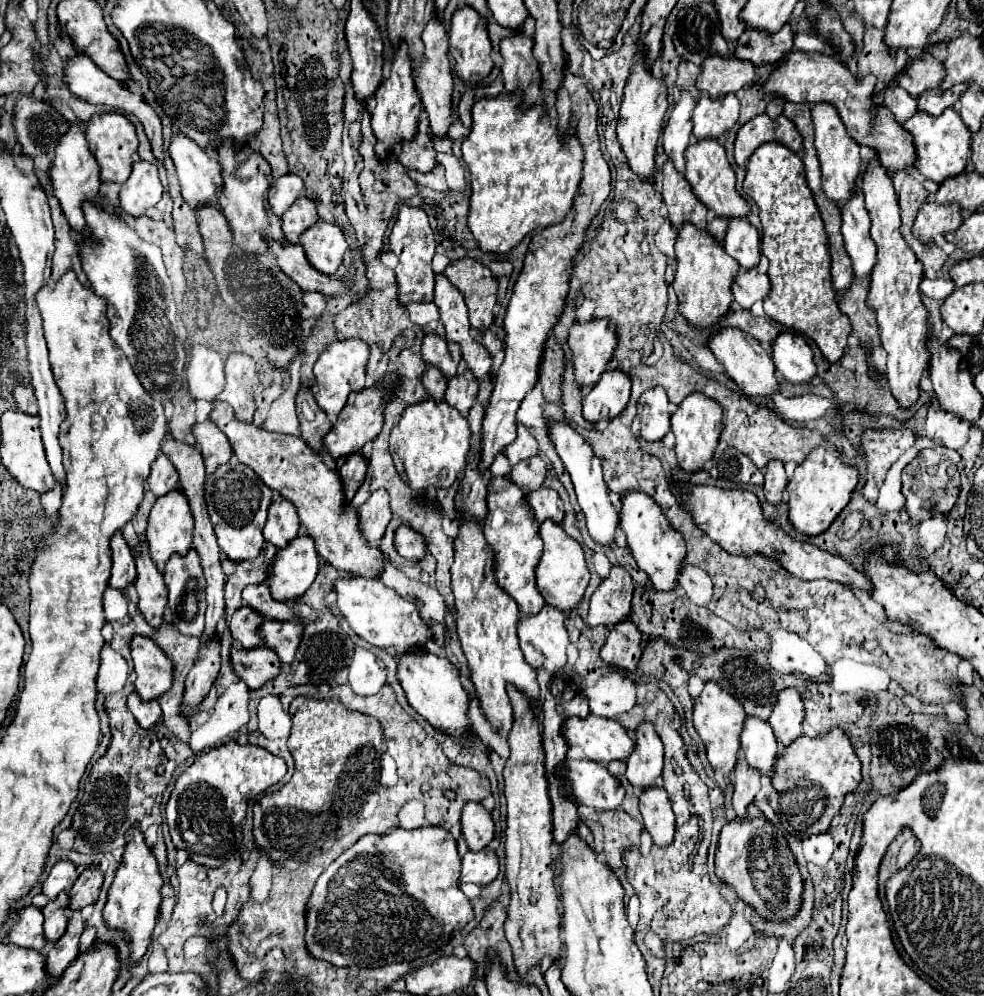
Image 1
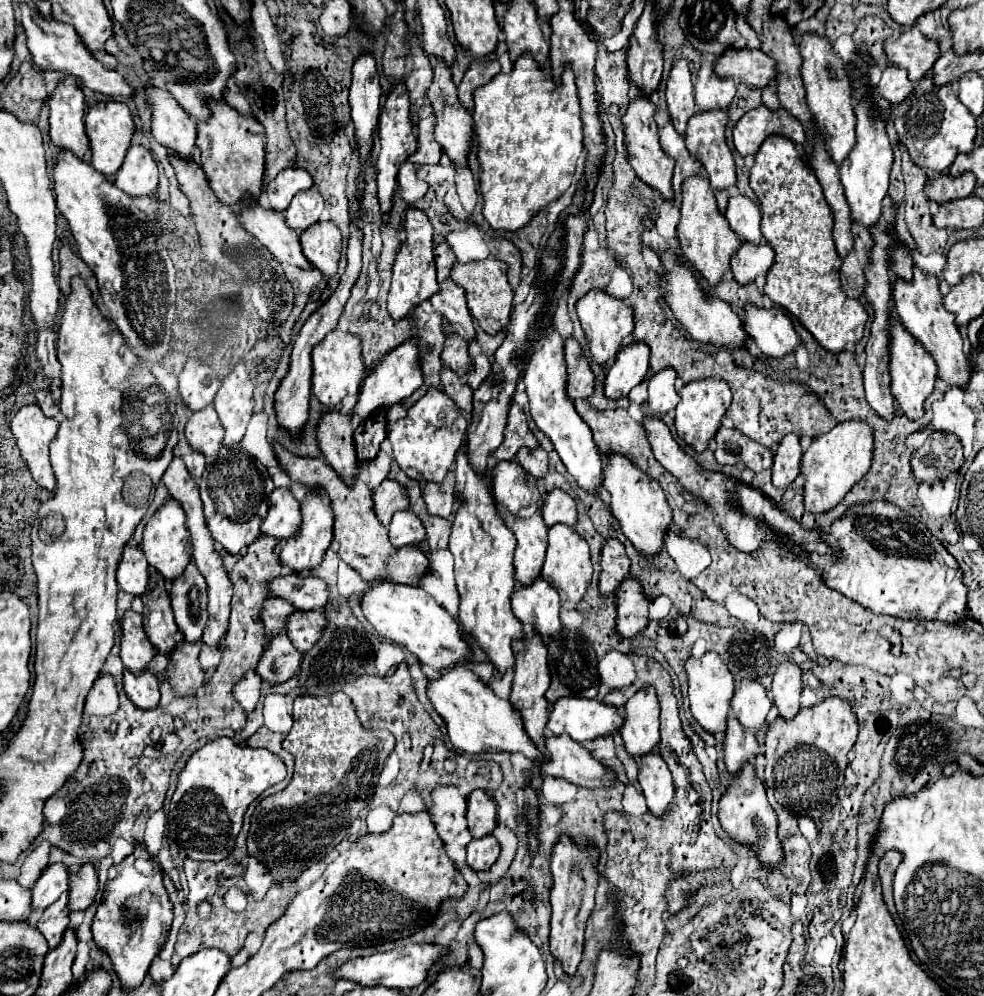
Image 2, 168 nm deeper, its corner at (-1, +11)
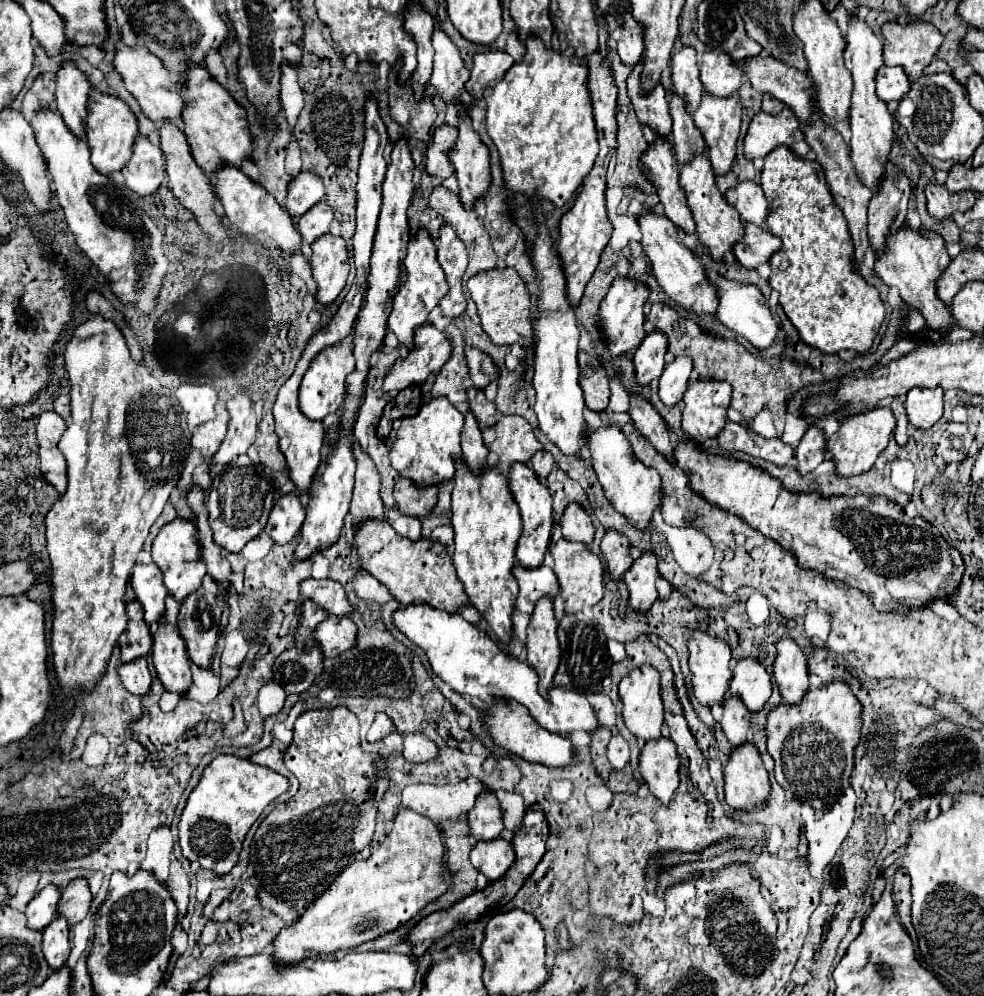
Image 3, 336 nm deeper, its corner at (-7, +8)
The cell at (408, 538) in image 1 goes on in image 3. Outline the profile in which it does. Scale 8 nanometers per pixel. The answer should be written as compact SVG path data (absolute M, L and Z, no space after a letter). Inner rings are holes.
M391 507L387 511L387 521L389 525L403 537L417 541L421 537L421 521L411 515L403 515L397 507Z

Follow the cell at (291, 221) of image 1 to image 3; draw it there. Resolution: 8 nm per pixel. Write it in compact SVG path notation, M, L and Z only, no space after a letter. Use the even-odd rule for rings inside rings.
M319 201L315 207L311 207L311 211L307 211L307 215L299 219L299 233L303 241L313 243L321 235L329 233L331 221L333 221L331 207L325 201Z

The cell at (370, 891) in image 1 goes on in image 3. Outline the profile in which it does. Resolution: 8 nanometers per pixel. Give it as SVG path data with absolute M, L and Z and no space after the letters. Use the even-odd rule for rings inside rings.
M399 809L391 833L379 847L373 849L371 857L367 861L353 861L351 867L347 867L339 879L335 879L335 883L311 907L307 907L307 911L293 925L279 933L273 943L273 957L281 963L295 963L305 959L305 951L335 953L339 949L353 949L365 941L397 929L401 923L407 923L413 915L417 915L417 911L423 909L423 905L435 901L439 895L443 895L443 891L447 891L451 875L443 871L443 853L439 827L425 815L419 815L411 809Z

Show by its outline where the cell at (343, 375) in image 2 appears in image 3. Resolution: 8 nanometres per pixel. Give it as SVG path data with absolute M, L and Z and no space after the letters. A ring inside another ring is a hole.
M331 345L323 351L319 351L311 363L307 373L301 379L299 387L299 409L305 417L323 421L329 413L335 413L345 399L345 389L347 389L347 375L355 369L355 357L351 355L351 345Z

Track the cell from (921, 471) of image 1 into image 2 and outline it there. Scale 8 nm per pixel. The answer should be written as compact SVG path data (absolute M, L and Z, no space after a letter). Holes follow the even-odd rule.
M931 432L911 458L915 482L943 482L963 466L963 446L951 432Z

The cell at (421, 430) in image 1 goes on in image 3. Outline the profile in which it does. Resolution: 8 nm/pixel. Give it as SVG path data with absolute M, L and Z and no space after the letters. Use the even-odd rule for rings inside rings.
M443 397L431 399L425 403L417 415L401 419L399 429L395 433L395 441L389 451L389 459L393 469L411 479L417 487L439 485L443 479L451 479L455 473L455 463L451 455L461 455L459 433L463 427L463 415Z

